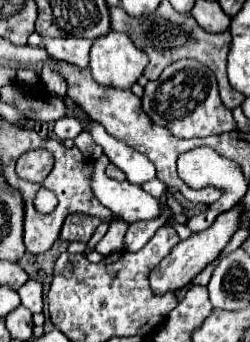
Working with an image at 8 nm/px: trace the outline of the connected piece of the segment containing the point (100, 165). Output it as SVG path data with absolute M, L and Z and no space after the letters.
M103 154L93 163L91 175L91 191L95 199L105 205L117 219L127 223L135 223L141 219L159 217L159 199L145 193L139 185L131 185L129 181L115 181L106 175L106 166L110 163Z

